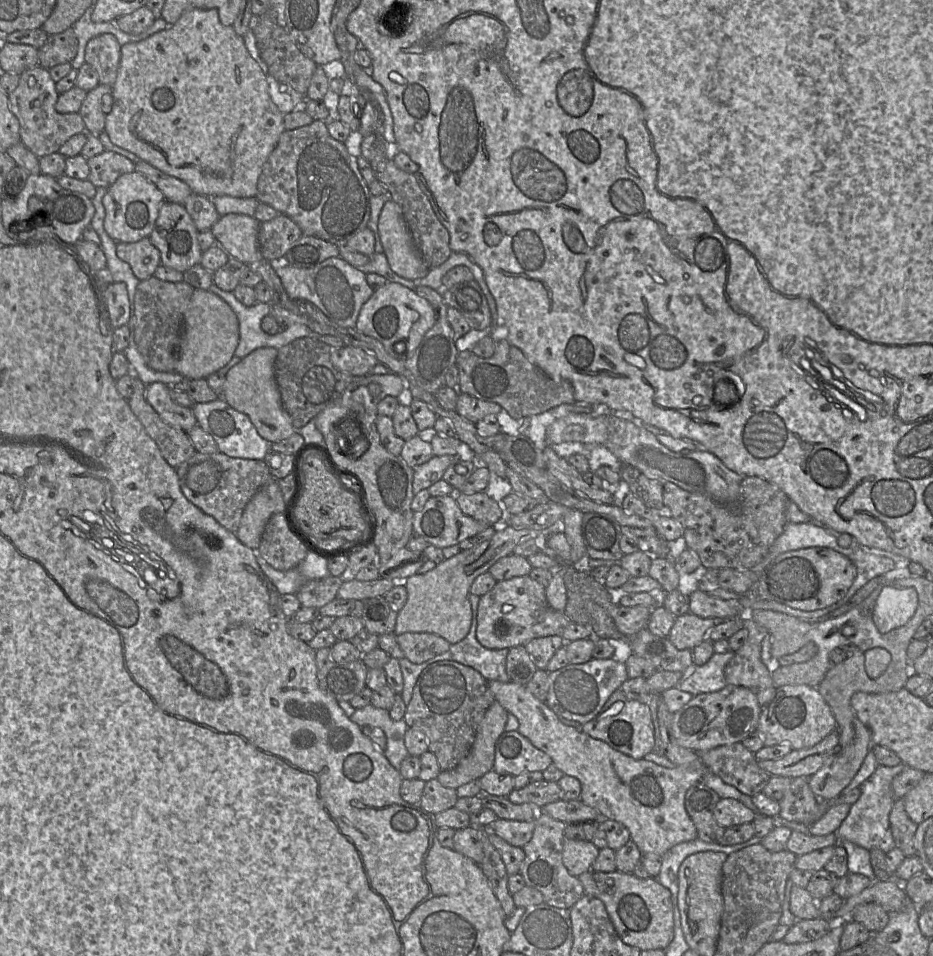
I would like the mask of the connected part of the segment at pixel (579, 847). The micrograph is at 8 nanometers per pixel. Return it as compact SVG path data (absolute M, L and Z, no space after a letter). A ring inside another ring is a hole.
M565 839L562 851L564 866L572 876L579 876L591 869L600 849L591 841Z

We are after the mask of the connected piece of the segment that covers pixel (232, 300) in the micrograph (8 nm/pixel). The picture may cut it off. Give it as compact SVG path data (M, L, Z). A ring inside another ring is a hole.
M214 284L208 290L227 302L238 317L239 343L234 356L243 358L262 347L280 349L295 339L311 337L312 330L302 322L281 328L276 334L268 334L262 328L262 320L270 314L271 303L257 302L253 306L246 306L231 291L224 291Z

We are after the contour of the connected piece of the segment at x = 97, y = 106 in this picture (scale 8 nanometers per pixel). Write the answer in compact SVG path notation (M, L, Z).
M100 83L97 87L87 92L79 110L87 132L97 137L105 129L105 121L108 114L102 111L101 102L102 98L107 94L112 94L111 86Z

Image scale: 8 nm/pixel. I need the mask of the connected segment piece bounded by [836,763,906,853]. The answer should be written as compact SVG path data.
M903 763L892 767L879 765L872 776L859 787L861 795L858 801L851 805L849 814L836 831L840 840L853 842L868 851L880 849L887 853L896 847L889 823L889 816L894 804L891 785L893 779L905 767L906 765Z

